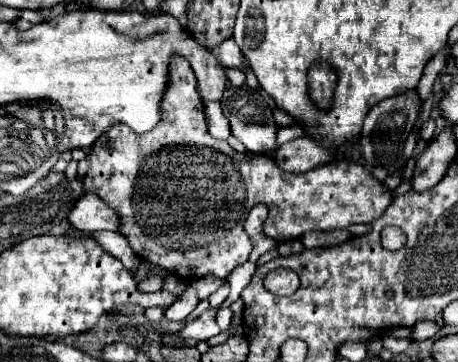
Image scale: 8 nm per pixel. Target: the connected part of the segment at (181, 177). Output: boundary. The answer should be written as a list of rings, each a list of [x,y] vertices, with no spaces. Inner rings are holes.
[[[172,57],[170,87],[164,95],[164,121],[144,135],[136,135],[124,125],[114,125],[90,147],[90,167],[84,177],[84,193],[98,195],[116,211],[120,219],[118,231],[128,239],[130,247],[142,261],[162,267],[168,273],[176,273],[186,281],[206,275],[226,279],[252,251],[252,243],[244,231],[244,219],[258,203],[270,209],[268,219],[264,221],[264,233],[274,241],[300,239],[306,231],[334,231],[350,227],[352,223],[372,223],[390,205],[390,191],[386,191],[382,183],[378,183],[370,171],[358,163],[338,159],[296,175],[284,173],[270,155],[234,151],[226,141],[210,135],[202,107],[200,95],[196,93],[196,77],[188,61],[176,61],[176,57]]]

